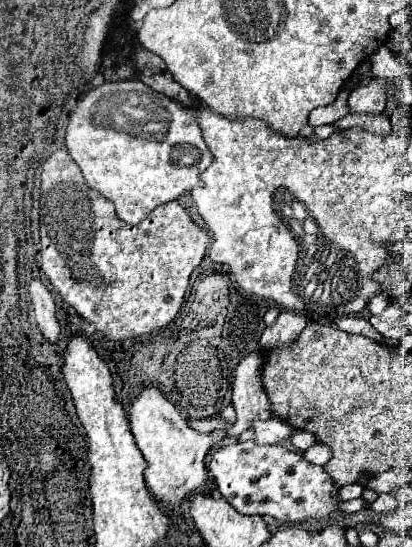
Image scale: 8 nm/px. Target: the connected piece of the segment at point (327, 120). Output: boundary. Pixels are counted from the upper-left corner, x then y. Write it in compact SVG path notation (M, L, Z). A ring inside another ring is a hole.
M343 88L335 102L330 105L314 109L309 116L308 125L318 127L333 124L348 114L347 97L353 89Z

